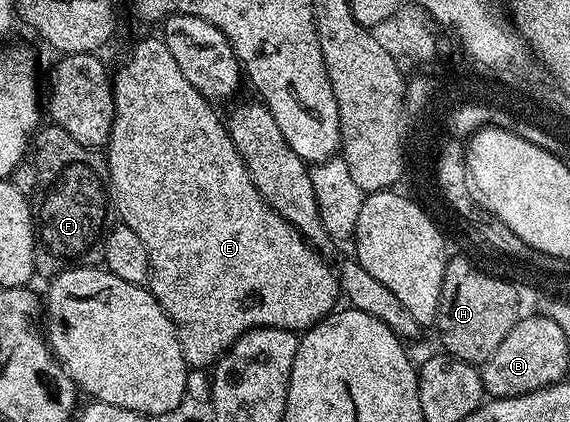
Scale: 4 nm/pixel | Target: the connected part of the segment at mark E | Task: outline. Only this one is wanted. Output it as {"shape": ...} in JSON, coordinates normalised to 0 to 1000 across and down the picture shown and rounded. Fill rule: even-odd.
{"shape":[[[275,85],[256,88],[242,97],[228,116],[221,147],[196,182],[200,204],[200,289],[193,313],[193,341],[184,346],[182,379],[189,393],[189,445],[196,460],[196,486],[209,505],[212,531],[232,538],[239,557],[246,557],[253,588],[260,595],[263,697],[277,713],[277,725],[298,749],[298,758],[312,773],[316,822],[323,832],[328,867],[347,874],[374,867],[375,858],[426,799],[439,780],[507,780],[535,784],[567,751],[588,739],[596,687],[588,630],[577,628],[574,611],[558,597],[528,552],[477,495],[456,462],[456,453],[439,431],[428,377],[414,358],[404,327],[404,310],[395,284],[382,280],[374,246],[354,230],[323,178],[316,178],[316,159],[309,159],[309,140],[302,140],[302,121],[295,121],[289,97]]]}

